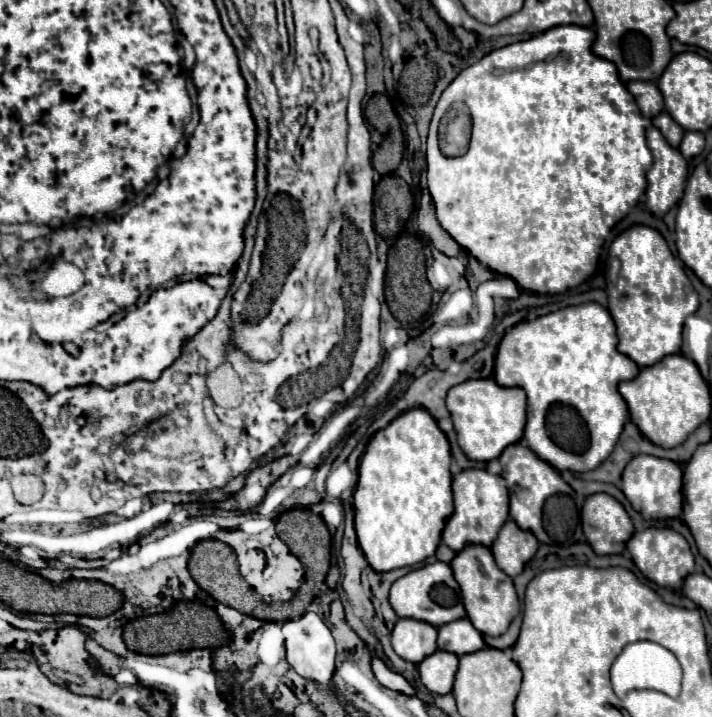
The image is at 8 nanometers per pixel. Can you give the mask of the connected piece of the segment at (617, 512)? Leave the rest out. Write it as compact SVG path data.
M596 493L586 499L581 510L581 523L586 541L596 555L622 553L634 533L622 503L606 493Z

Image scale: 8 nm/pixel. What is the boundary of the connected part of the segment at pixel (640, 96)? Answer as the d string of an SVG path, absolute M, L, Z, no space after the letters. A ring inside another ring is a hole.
M630 81L626 87L636 97L636 103L638 103L638 107L646 119L652 119L652 117L656 117L656 113L664 111L664 101L662 101L660 91L654 83Z

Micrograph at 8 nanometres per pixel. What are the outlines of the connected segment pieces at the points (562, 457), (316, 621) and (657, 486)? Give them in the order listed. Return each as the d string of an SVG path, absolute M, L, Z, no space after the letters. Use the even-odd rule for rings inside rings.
M582 303L548 313L534 321L522 321L506 331L500 341L494 381L502 387L520 387L528 395L528 421L524 431L526 445L556 471L586 473L602 465L628 421L628 405L618 393L620 381L630 381L640 367L618 353L618 337L610 313L598 303Z
M304 613L300 619L286 621L282 631L286 635L286 661L292 665L292 669L306 679L330 685L336 670L336 643L326 623L316 613ZM304 665L308 665L308 673L304 673Z
M638 455L622 473L622 491L644 519L676 519L682 513L682 467L668 459Z

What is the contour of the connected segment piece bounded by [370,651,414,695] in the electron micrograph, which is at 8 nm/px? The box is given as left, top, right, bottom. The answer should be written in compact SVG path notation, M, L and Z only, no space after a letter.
M370 651L370 653L372 653L372 671L374 671L376 679L378 679L384 687L394 689L394 691L400 691L400 693L406 693L406 695L414 695L414 689L410 687L410 683L408 683L400 673L390 671L390 669L386 667L386 663L384 663L378 655L374 655L374 651Z

